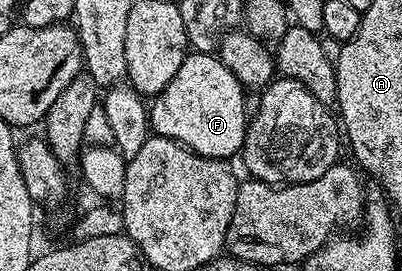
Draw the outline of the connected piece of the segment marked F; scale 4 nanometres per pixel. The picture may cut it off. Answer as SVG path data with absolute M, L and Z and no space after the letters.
M190 52L186 54L183 64L179 64L179 72L171 76L171 84L163 88L152 99L148 107L148 121L153 134L175 140L193 150L199 156L208 158L232 159L232 154L242 149L245 144L245 128L247 125L247 110L245 114L245 94L241 82L231 76L231 68L221 63L216 53L199 54Z

